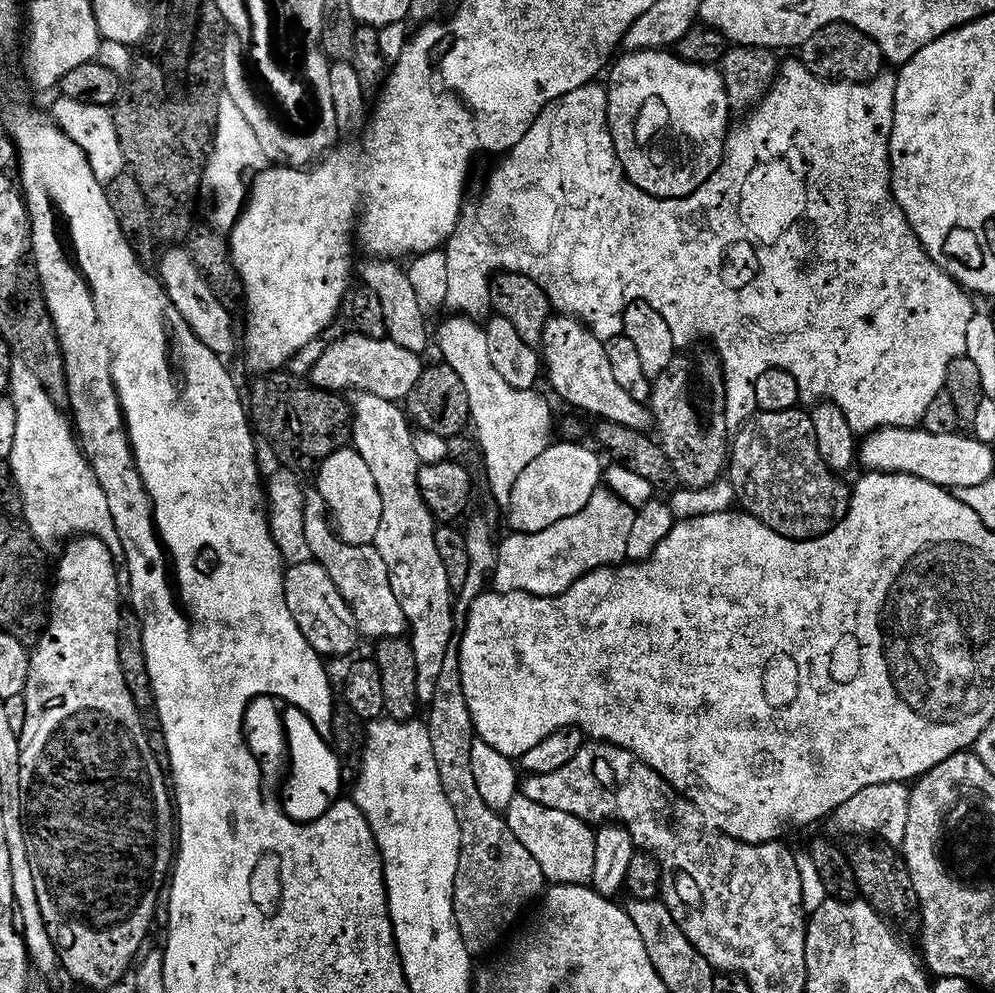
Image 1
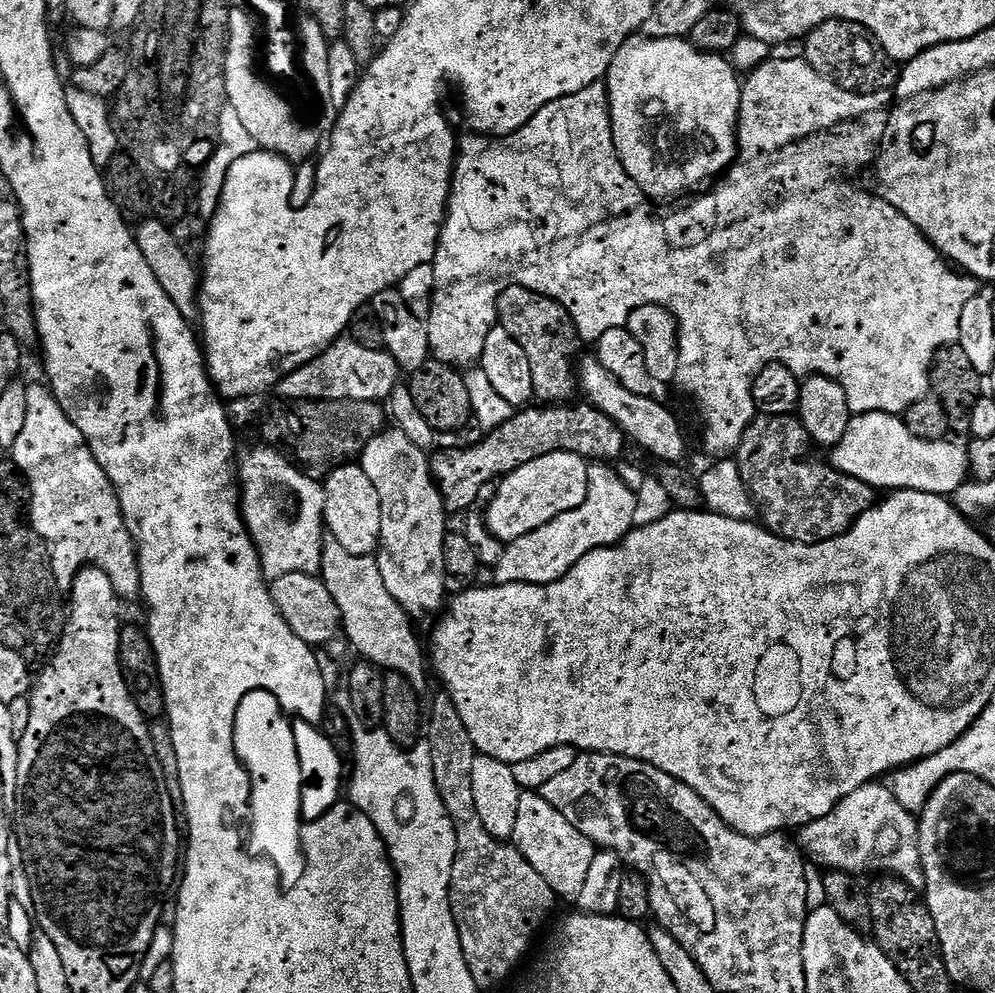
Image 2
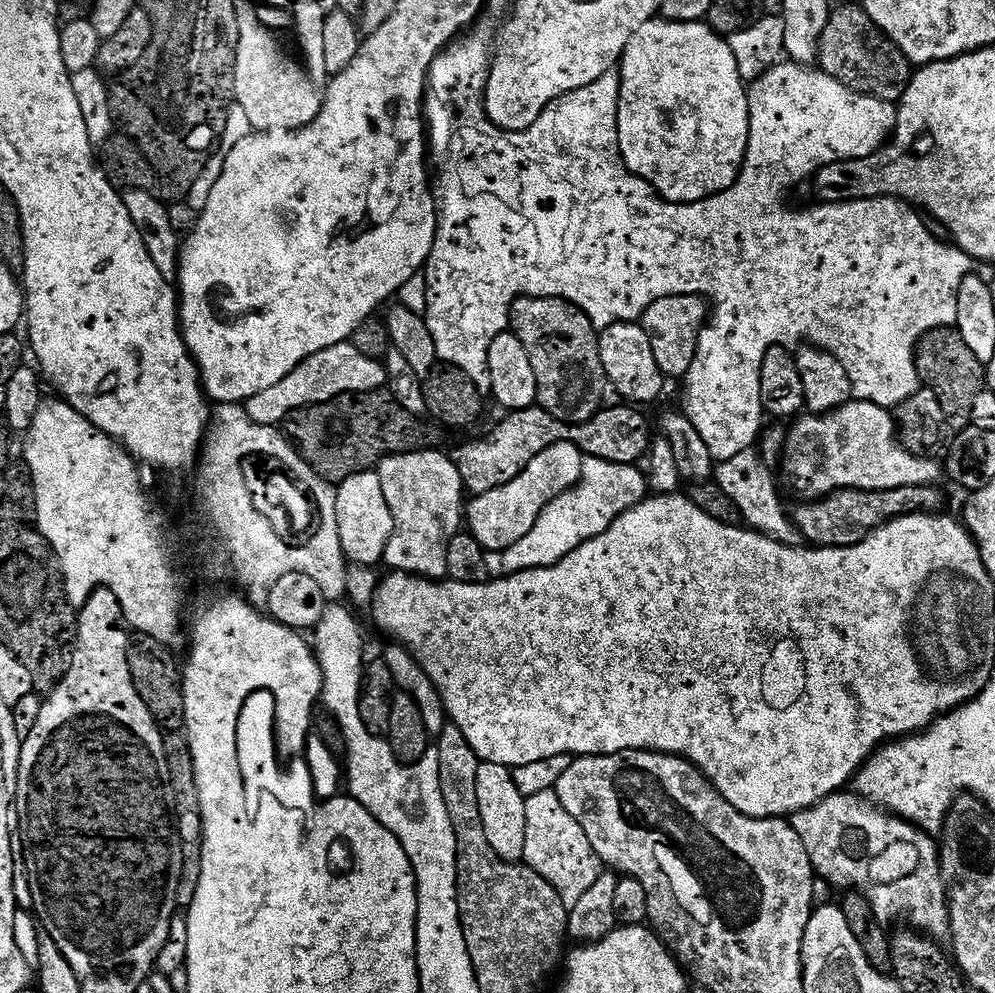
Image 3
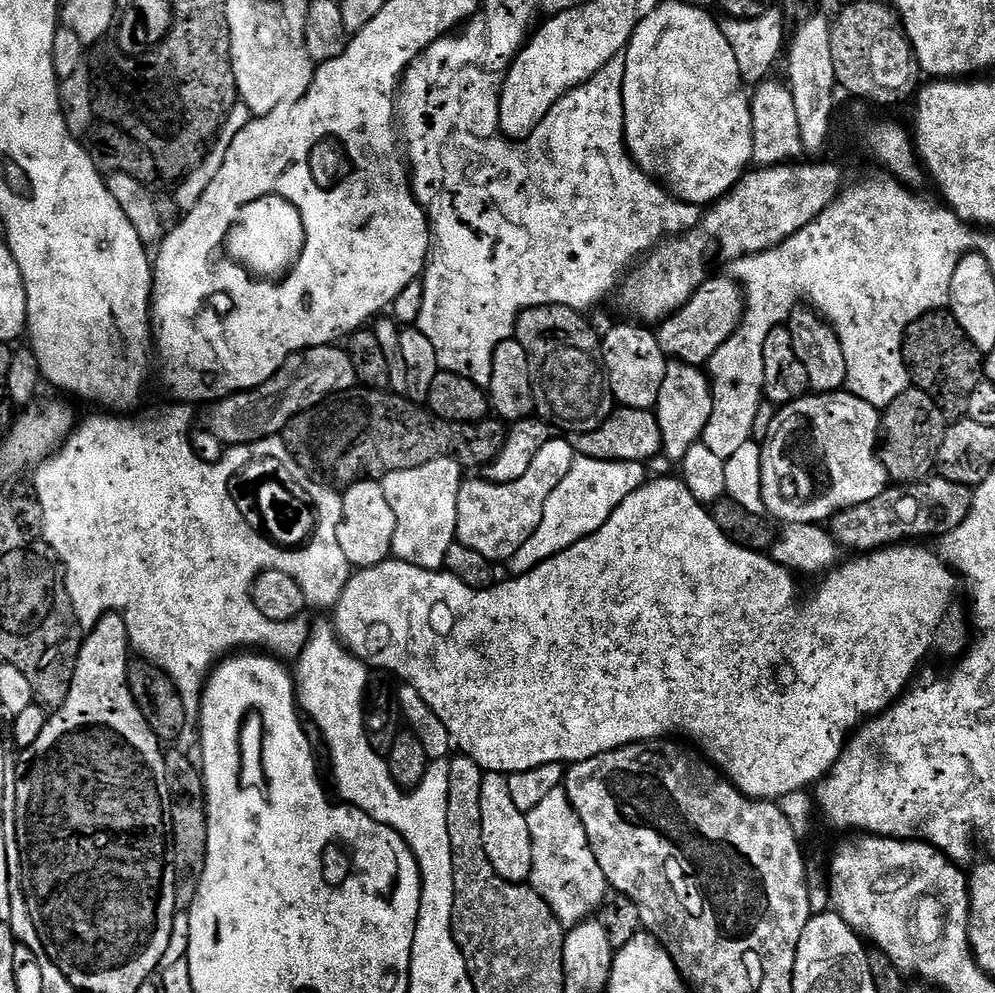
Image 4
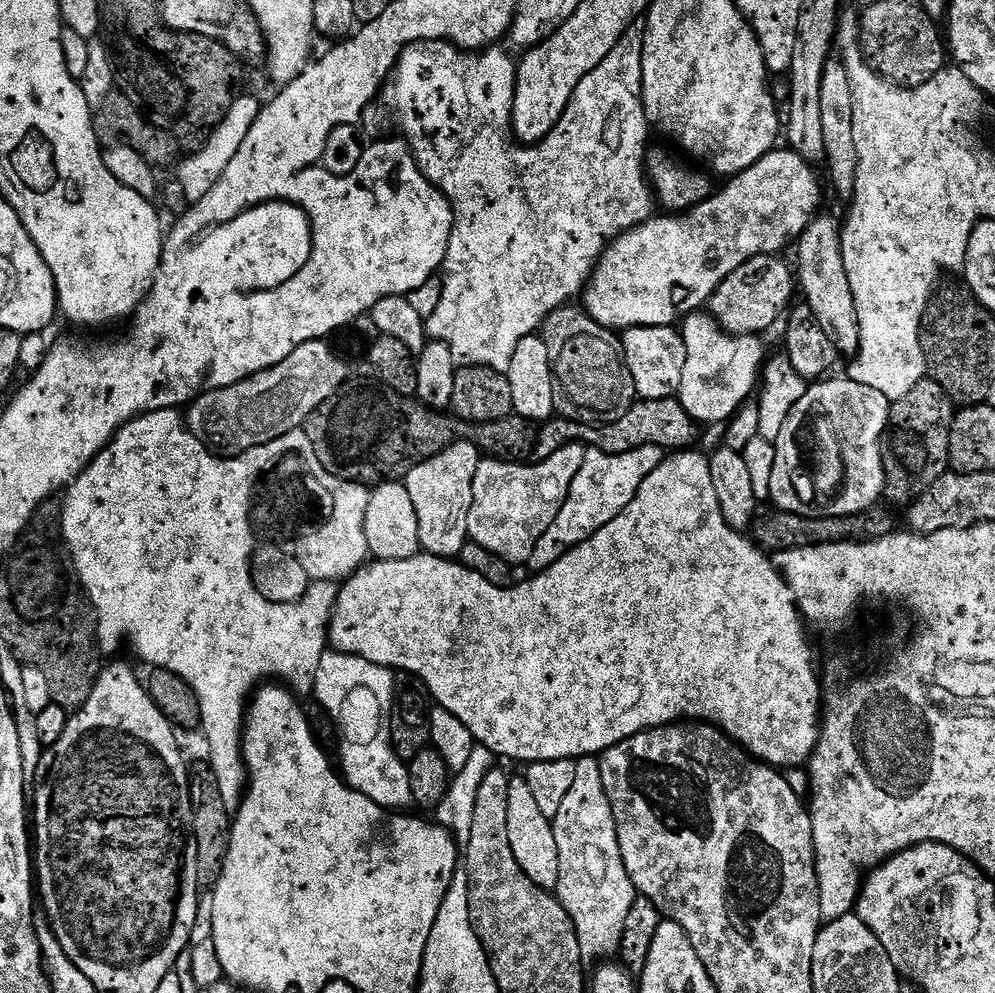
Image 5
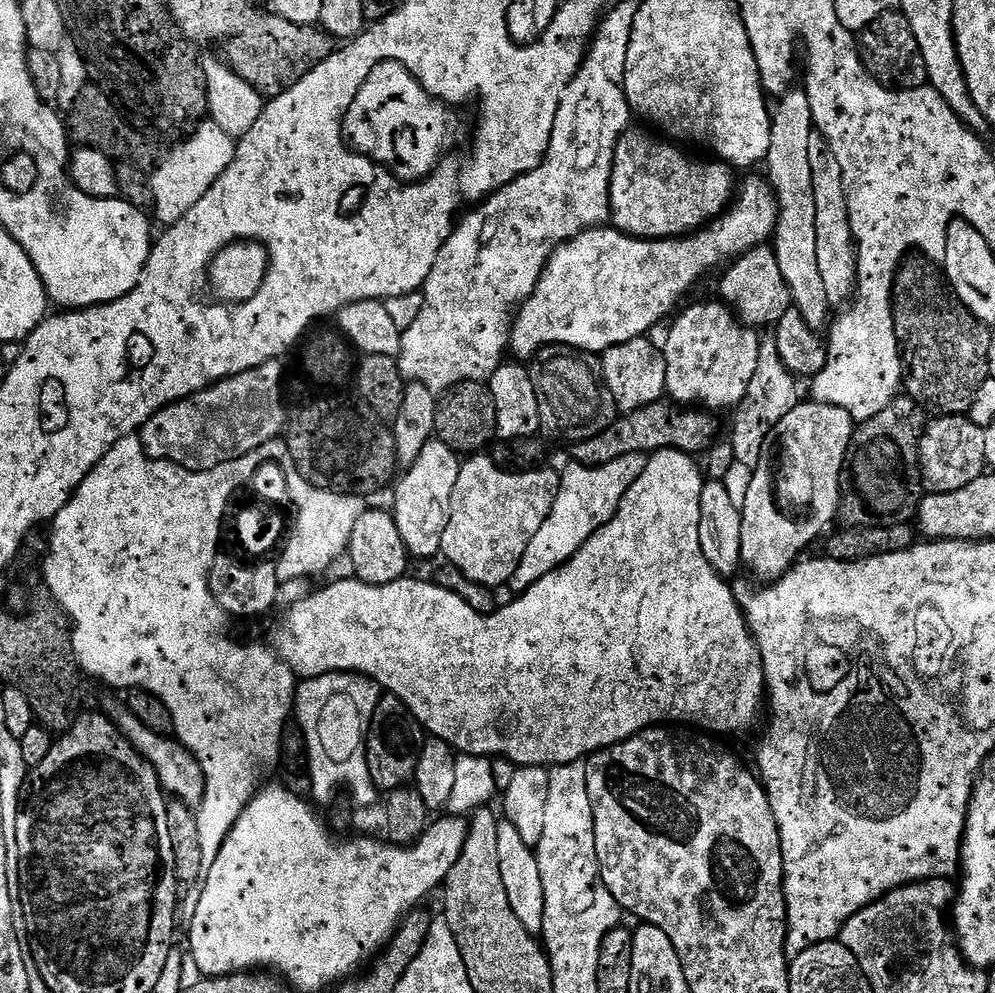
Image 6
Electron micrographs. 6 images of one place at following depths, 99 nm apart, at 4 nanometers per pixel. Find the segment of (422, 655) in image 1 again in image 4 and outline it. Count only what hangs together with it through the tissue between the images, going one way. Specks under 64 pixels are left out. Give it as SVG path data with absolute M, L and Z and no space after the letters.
M443 456L434 462L426 462L426 466L414 466L414 470L398 470L391 476L385 476L382 483L384 493L394 510L396 519L396 533L392 543L392 556L398 560L405 560L419 568L440 570L447 565L450 546L457 543L456 527L458 526L458 498L460 486L466 476L462 471L459 459Z

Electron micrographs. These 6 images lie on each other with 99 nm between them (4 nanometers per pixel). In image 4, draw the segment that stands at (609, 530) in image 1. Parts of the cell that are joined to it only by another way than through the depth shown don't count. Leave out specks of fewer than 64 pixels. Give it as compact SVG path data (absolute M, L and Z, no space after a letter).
M581 455L579 460L572 464L568 476L554 488L547 499L539 529L509 560L509 573L513 577L523 576L542 561L596 533L634 490L647 483L650 473L646 469L647 465L643 462L597 462L594 458Z

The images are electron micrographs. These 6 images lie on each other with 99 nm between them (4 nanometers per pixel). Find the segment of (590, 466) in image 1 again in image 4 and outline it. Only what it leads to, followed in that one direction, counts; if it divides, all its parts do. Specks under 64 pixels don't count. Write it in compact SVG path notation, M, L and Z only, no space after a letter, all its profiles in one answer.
M553 438L546 442L546 446L541 448L531 460L531 466L526 474L514 482L494 484L485 478L479 478L479 480L465 479L460 486L460 497L458 498L457 541L478 550L478 554L482 554L487 560L493 562L511 560L515 552L539 529L547 499L550 498L554 488L568 476L572 464L577 460L578 452L573 443L570 445L564 440Z

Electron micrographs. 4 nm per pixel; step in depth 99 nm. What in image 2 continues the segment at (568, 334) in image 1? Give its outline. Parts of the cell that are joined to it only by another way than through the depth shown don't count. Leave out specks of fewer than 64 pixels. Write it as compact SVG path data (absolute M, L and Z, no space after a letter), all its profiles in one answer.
M594 356L579 363L578 380L587 394L587 401L615 421L633 441L635 439L665 463L684 462L686 438L679 420L668 407L656 401L655 397L626 390Z

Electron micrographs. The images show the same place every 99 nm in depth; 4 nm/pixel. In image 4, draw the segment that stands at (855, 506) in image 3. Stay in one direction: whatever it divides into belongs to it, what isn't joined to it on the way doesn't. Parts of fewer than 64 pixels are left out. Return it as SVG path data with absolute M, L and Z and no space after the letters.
M933 474L917 484L890 486L878 498L862 502L856 508L844 508L830 521L830 533L843 548L853 548L853 553L867 554L905 542L920 542L923 536L947 537L972 510L974 492L969 485L950 482L945 476Z

